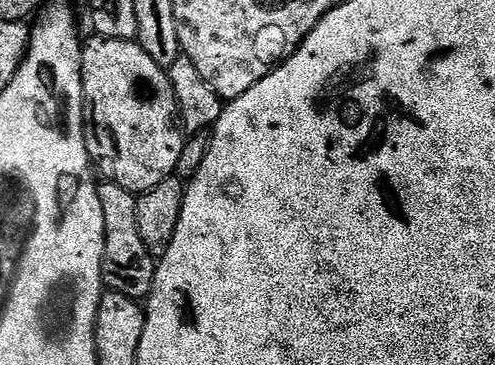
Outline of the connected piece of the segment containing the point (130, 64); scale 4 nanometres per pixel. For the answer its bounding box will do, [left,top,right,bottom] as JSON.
[82,36,185,195]

